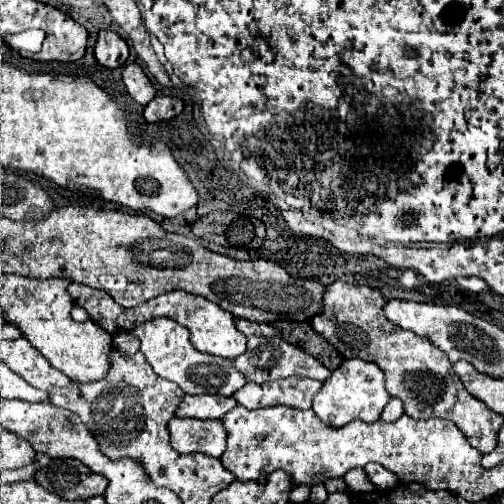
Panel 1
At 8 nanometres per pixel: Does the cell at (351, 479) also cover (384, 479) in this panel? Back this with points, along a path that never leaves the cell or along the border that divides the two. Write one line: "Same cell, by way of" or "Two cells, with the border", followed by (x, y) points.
Two cells, with the border (364, 468), (366, 474), (368, 475), (368, 479), (370, 479), (370, 481), (372, 481), (374, 485), (377, 485), (377, 490)

